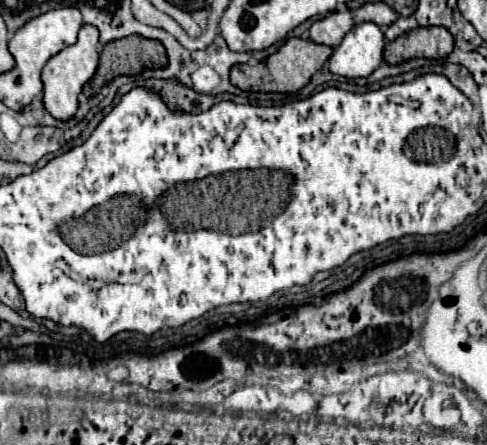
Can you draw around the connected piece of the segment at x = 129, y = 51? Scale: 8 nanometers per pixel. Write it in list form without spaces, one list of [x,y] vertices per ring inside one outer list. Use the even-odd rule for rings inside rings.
[[[139,35],[123,37],[103,47],[99,57],[99,67],[93,79],[83,87],[83,91],[91,97],[117,75],[135,75],[143,67],[157,69],[165,65],[167,65],[167,53],[159,41],[151,41]]]

